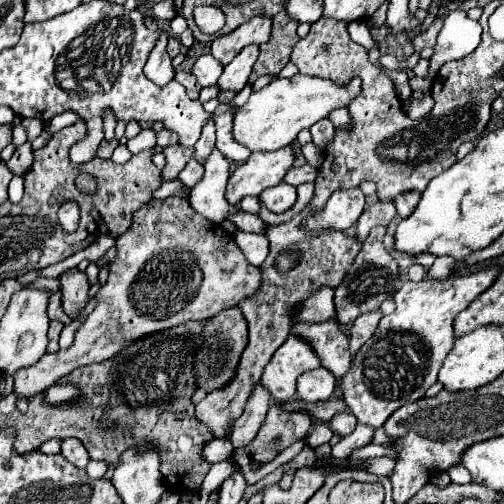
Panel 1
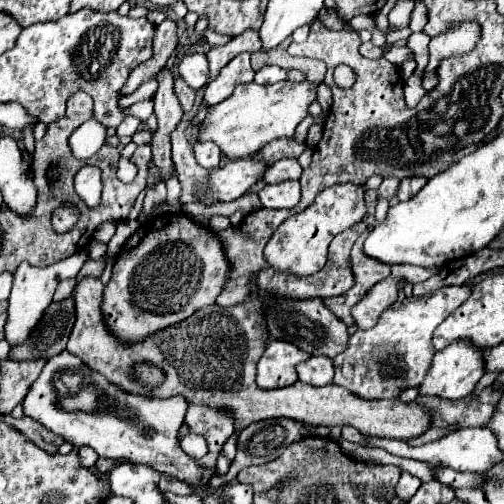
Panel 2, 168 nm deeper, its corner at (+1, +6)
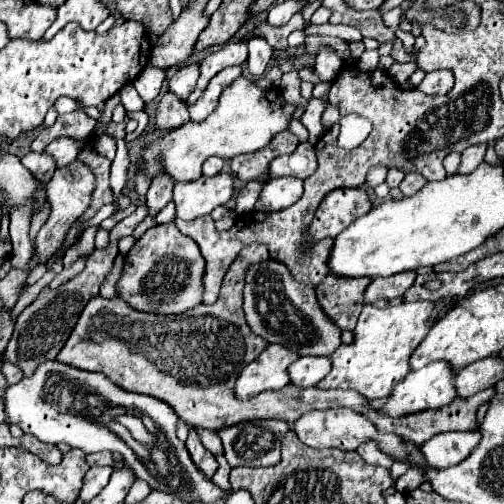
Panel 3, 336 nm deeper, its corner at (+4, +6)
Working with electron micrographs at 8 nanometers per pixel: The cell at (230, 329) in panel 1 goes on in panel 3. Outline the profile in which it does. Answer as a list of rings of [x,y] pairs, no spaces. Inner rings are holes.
[[[245,246],[225,274],[219,300],[211,306],[201,304],[177,316],[143,314],[133,310],[119,298],[95,296],[87,302],[85,310],[81,312],[57,360],[81,370],[101,372],[113,384],[121,386],[127,392],[159,398],[167,402],[189,426],[203,426],[215,432],[223,426],[261,418],[279,418],[293,424],[295,418],[301,418],[311,410],[327,408],[351,408],[355,412],[361,412],[363,416],[371,418],[371,422],[375,422],[379,430],[395,434],[415,444],[423,444],[439,432],[477,428],[475,410],[495,396],[495,388],[481,390],[471,398],[455,398],[451,404],[439,410],[425,410],[423,414],[409,414],[407,418],[383,418],[379,410],[369,406],[369,400],[351,390],[303,390],[289,384],[287,388],[278,391],[262,392],[251,400],[239,400],[235,396],[235,382],[239,370],[267,346],[267,342],[255,336],[245,322],[243,282],[249,266],[267,258],[267,246]]]

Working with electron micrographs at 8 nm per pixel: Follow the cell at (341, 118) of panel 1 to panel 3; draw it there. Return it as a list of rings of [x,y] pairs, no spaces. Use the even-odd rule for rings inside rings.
[[[321,50],[319,56],[315,58],[315,76],[321,82],[329,82],[337,76],[341,68],[341,60],[335,56],[333,50]]]

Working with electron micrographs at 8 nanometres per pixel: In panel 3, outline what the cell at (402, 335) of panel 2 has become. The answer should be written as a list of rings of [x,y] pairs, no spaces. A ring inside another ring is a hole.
[[[441,300],[437,304],[429,302],[403,302],[399,306],[375,308],[363,306],[357,328],[353,330],[353,342],[341,344],[333,354],[331,372],[319,382],[319,388],[343,388],[355,390],[369,400],[383,398],[391,394],[391,390],[403,382],[403,376],[411,372],[409,358],[419,346],[419,342],[427,336],[433,324],[439,320],[443,312],[455,306],[455,300]]]

